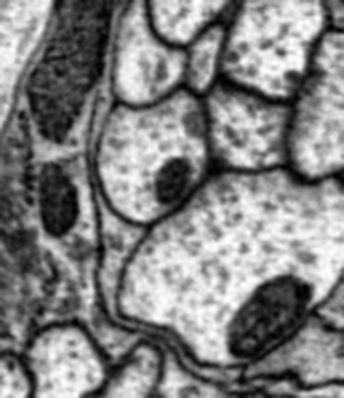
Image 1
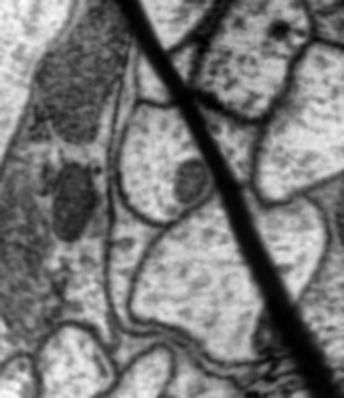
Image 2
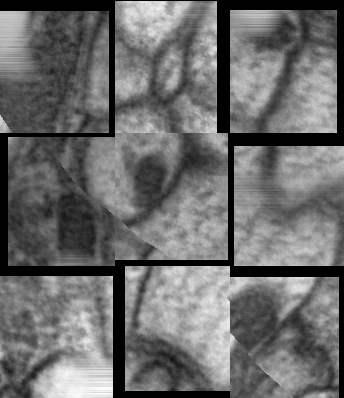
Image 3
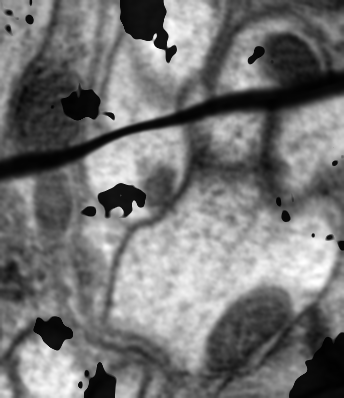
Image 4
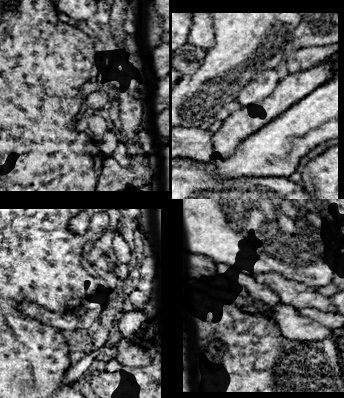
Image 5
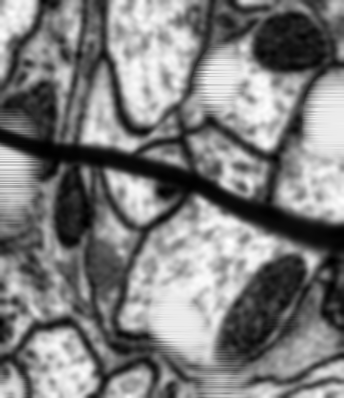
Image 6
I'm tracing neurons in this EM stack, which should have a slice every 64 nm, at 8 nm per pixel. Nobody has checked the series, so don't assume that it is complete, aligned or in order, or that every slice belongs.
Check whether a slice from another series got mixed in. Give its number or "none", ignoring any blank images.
5

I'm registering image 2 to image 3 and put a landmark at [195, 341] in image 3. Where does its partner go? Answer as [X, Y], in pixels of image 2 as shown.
[194, 329]

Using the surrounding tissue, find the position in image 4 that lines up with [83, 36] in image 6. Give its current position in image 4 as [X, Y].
[98, 28]

